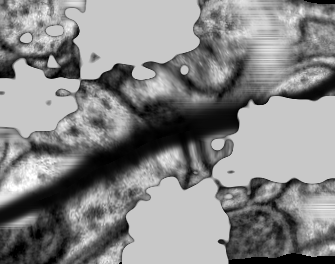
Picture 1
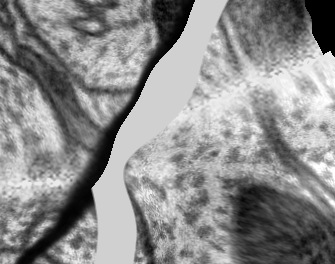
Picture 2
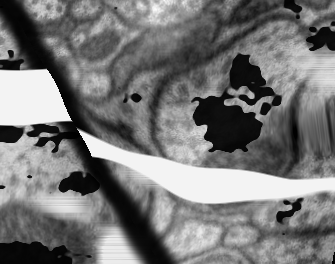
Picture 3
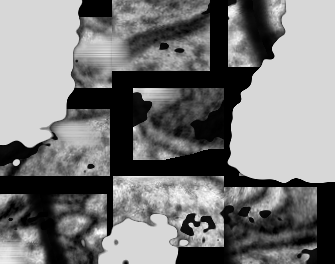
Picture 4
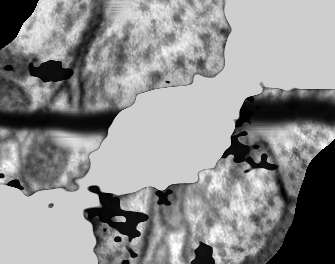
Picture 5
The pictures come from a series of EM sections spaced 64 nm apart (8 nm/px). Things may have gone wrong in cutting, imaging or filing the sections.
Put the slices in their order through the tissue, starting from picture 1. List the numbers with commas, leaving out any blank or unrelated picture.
1, 3, 5, 4, 2

